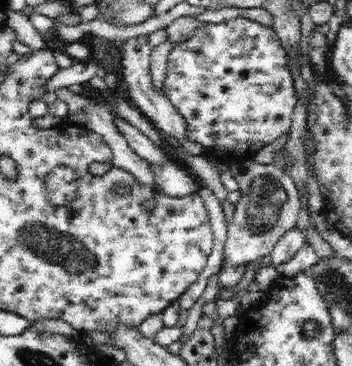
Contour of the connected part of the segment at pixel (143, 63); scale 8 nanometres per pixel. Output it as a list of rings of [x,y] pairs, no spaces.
[[[143,34],[135,36],[124,42],[122,53],[122,73],[124,82],[127,82],[130,91],[130,97],[138,106],[138,110],[152,122],[159,131],[165,132],[177,139],[186,138],[186,125],[179,112],[174,108],[171,101],[164,94],[157,95],[151,84],[152,74],[150,73],[149,62],[152,53],[151,44],[149,44],[149,35]]]

